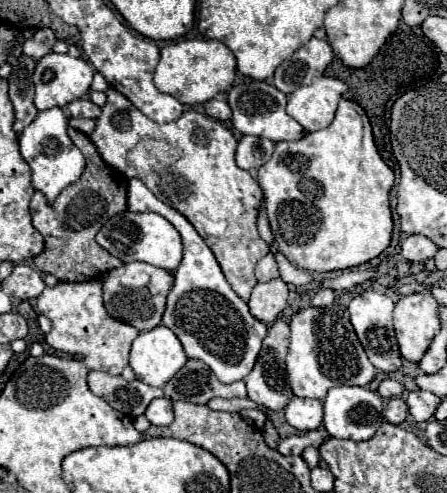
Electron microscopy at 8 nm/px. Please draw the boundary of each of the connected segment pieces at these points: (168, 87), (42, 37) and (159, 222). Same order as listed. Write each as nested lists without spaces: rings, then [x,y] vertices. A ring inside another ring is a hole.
[[[185,39],[161,49],[161,59],[155,69],[155,87],[161,93],[173,95],[185,105],[205,103],[219,93],[231,89],[235,79],[235,57],[229,47],[215,39]]]
[[[35,29],[35,35],[23,43],[23,53],[35,61],[51,51],[55,43],[55,33],[51,29]]]
[[[125,211],[125,213],[109,217],[99,229],[99,233],[95,235],[95,241],[107,253],[115,255],[123,263],[143,261],[143,263],[151,263],[161,269],[171,267],[171,271],[175,271],[175,267],[179,267],[181,257],[183,257],[183,245],[181,245],[179,231],[165,217],[161,217],[159,213],[151,213],[151,211],[147,213]]]

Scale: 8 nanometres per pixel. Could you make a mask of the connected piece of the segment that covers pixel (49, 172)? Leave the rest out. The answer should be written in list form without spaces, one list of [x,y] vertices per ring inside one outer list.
[[[53,107],[53,109],[41,111],[37,119],[23,129],[19,139],[21,155],[31,165],[31,171],[33,171],[33,187],[43,191],[49,201],[53,201],[61,189],[75,183],[85,169],[85,157],[69,139],[67,127],[69,127],[69,119],[63,115],[59,107]]]

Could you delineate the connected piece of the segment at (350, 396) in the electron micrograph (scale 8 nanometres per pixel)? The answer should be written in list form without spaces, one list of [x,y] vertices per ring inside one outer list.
[[[333,387],[327,391],[323,401],[323,427],[331,437],[337,439],[353,439],[365,441],[375,435],[375,431],[383,423],[383,401],[379,393],[371,391],[369,387]]]

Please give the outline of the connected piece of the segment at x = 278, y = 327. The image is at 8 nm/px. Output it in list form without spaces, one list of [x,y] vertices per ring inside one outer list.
[[[277,317],[277,321],[269,327],[269,333],[263,339],[263,349],[257,357],[253,371],[245,379],[249,399],[267,411],[281,411],[289,403],[289,399],[293,397],[289,377],[285,371],[285,355],[287,355],[287,347],[289,347],[289,335],[291,335],[289,323],[283,317]]]

